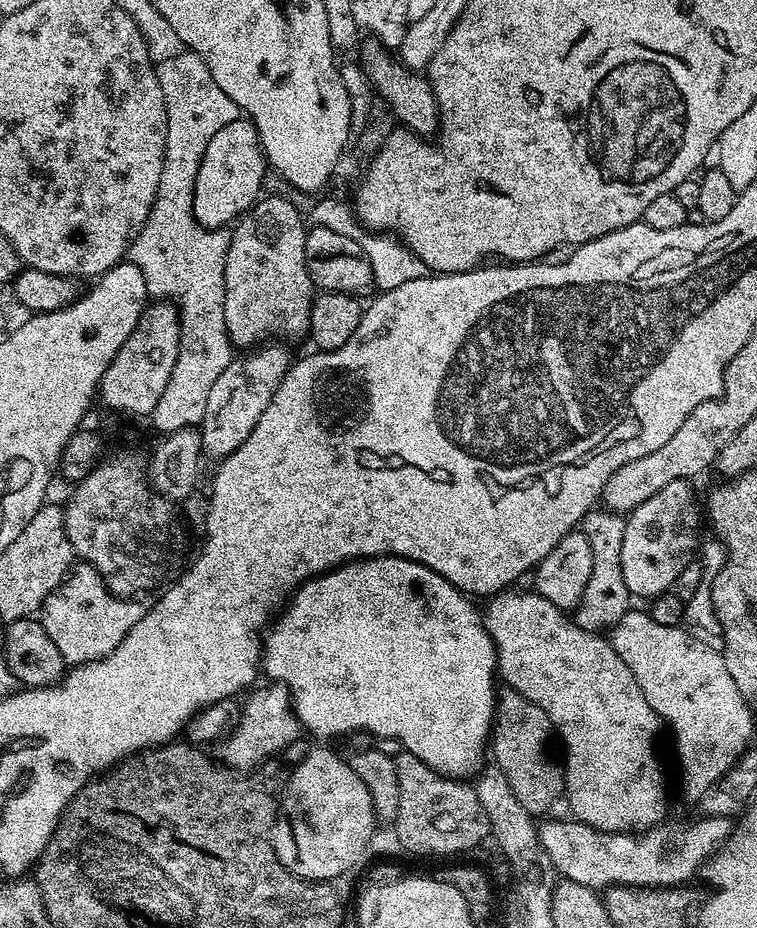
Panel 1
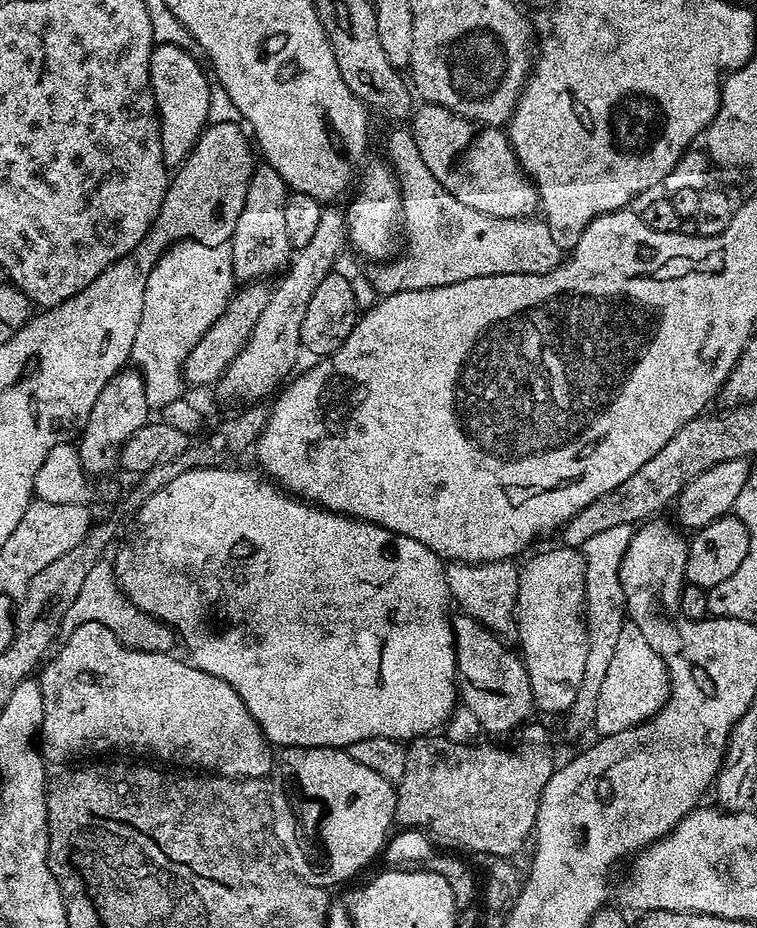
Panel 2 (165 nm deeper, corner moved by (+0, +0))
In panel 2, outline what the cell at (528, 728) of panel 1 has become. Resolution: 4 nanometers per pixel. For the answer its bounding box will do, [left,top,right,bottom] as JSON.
[451,614,533,738]

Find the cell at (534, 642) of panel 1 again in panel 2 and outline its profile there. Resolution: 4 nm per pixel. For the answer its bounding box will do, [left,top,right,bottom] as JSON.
[444,560,519,634]

